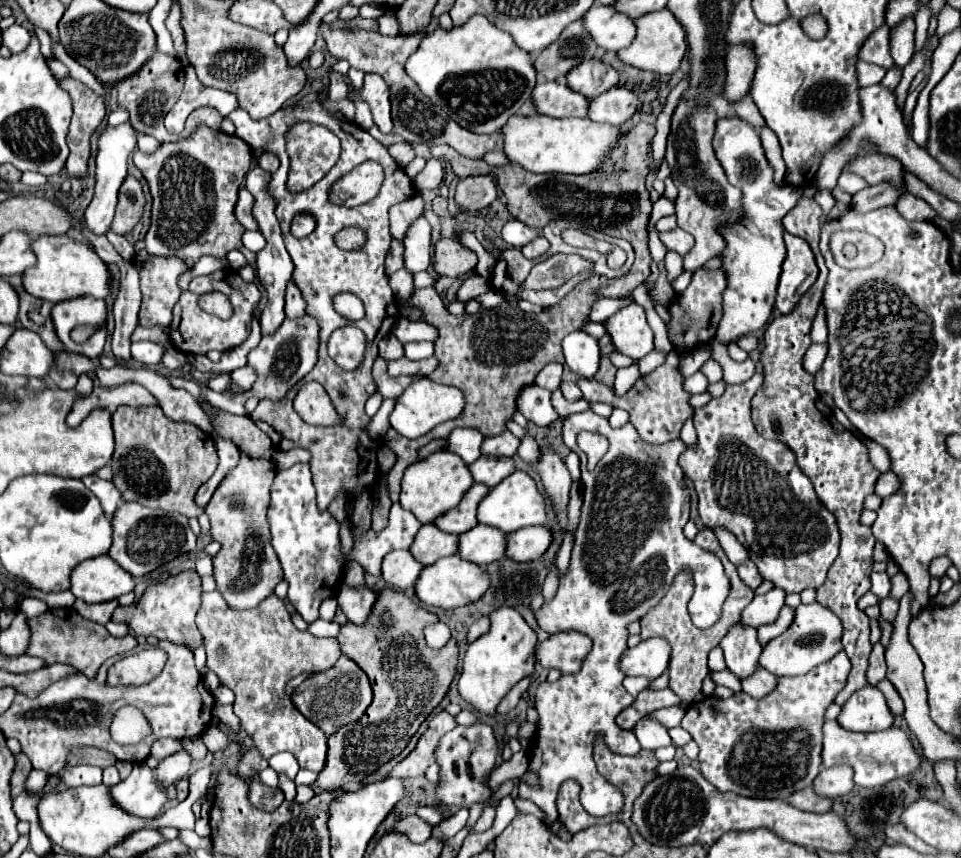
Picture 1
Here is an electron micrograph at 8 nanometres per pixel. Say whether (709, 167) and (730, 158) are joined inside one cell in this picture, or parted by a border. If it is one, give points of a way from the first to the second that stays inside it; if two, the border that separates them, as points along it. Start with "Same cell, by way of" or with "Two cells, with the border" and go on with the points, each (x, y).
Two cells, with the border (718, 119), (712, 142), (715, 157), (723, 166), (729, 183), (741, 189), (744, 212)

